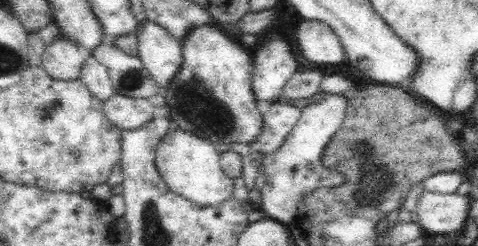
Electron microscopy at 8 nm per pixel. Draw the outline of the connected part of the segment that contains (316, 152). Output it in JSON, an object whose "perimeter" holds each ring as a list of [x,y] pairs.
{"perimeter":[[[330,94],[323,101],[307,105],[290,134],[280,143],[278,150],[263,154],[262,170],[266,189],[261,191],[262,202],[257,208],[260,214],[278,222],[292,224],[298,218],[298,206],[308,192],[316,188],[332,188],[342,184],[343,175],[332,172],[322,163],[322,154],[332,136],[338,132],[345,119],[347,102],[344,95]]]}

